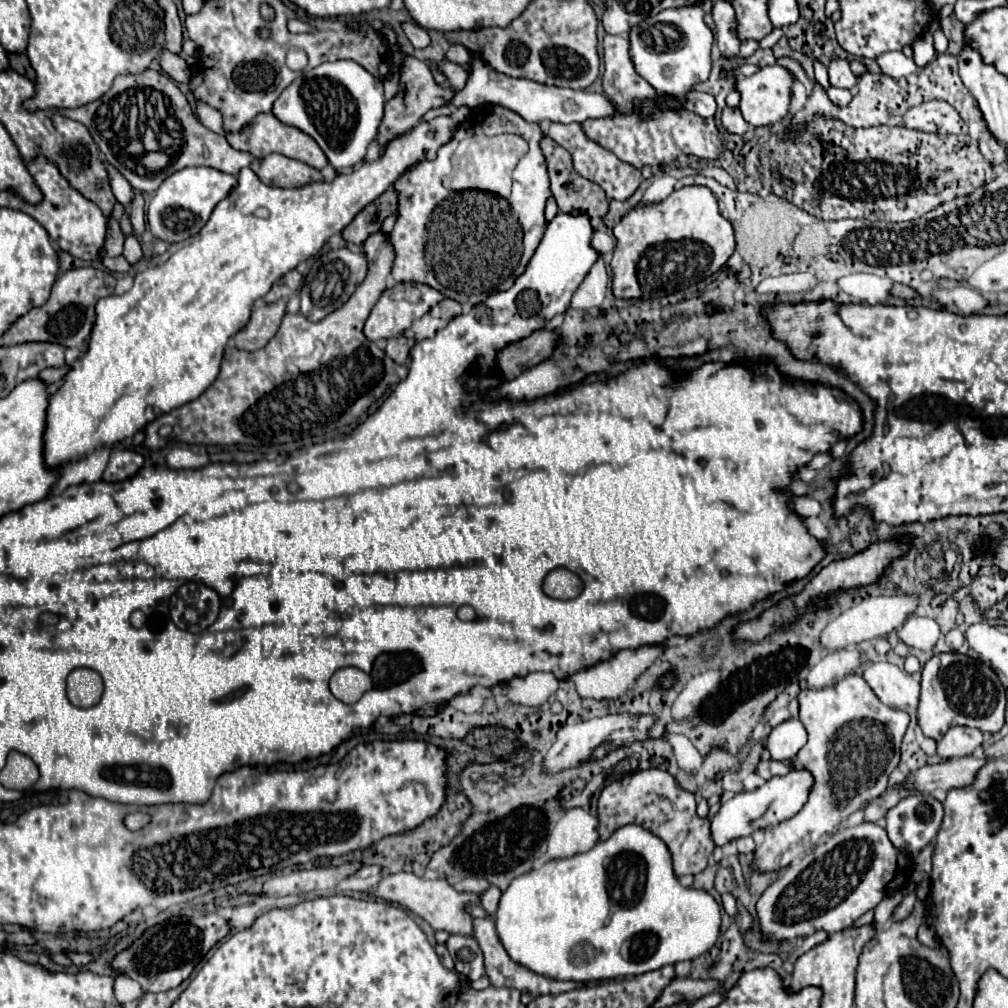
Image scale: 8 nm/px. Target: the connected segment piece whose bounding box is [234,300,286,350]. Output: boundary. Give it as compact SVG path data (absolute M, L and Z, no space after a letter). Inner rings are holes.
M278 300L274 304L254 308L248 324L234 336L236 346L240 350L258 350L272 340L272 336L278 332L280 322L286 314L286 300Z

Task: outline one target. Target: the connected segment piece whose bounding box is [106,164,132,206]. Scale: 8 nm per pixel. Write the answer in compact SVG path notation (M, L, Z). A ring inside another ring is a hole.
M106 164L108 168L108 182L110 182L110 188L116 196L116 200L124 206L130 206L130 200L132 200L132 186L128 184L128 180L110 164Z

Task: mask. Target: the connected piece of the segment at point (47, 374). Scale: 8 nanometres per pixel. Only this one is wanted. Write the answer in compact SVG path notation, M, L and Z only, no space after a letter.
M64 364L64 366L60 366L60 368L46 368L46 370L42 370L40 372L40 380L44 380L48 386L50 386L50 392L56 392L56 388L64 382L64 376L68 374L68 364Z

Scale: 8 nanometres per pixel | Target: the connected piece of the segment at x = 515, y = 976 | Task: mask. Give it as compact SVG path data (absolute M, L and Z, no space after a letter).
M474 918L472 920L472 926L474 926L474 938L484 954L484 968L486 968L486 976L490 980L490 984L494 988L516 988L520 992L528 992L532 996L542 996L542 994L560 994L560 992L566 992L566 990L572 990L576 988L578 984L576 982L556 982L556 980L548 980L544 976L538 976L530 970L526 970L524 966L512 962L506 954L506 950L502 948L498 936L496 936L496 930L494 930L494 922L490 918Z

